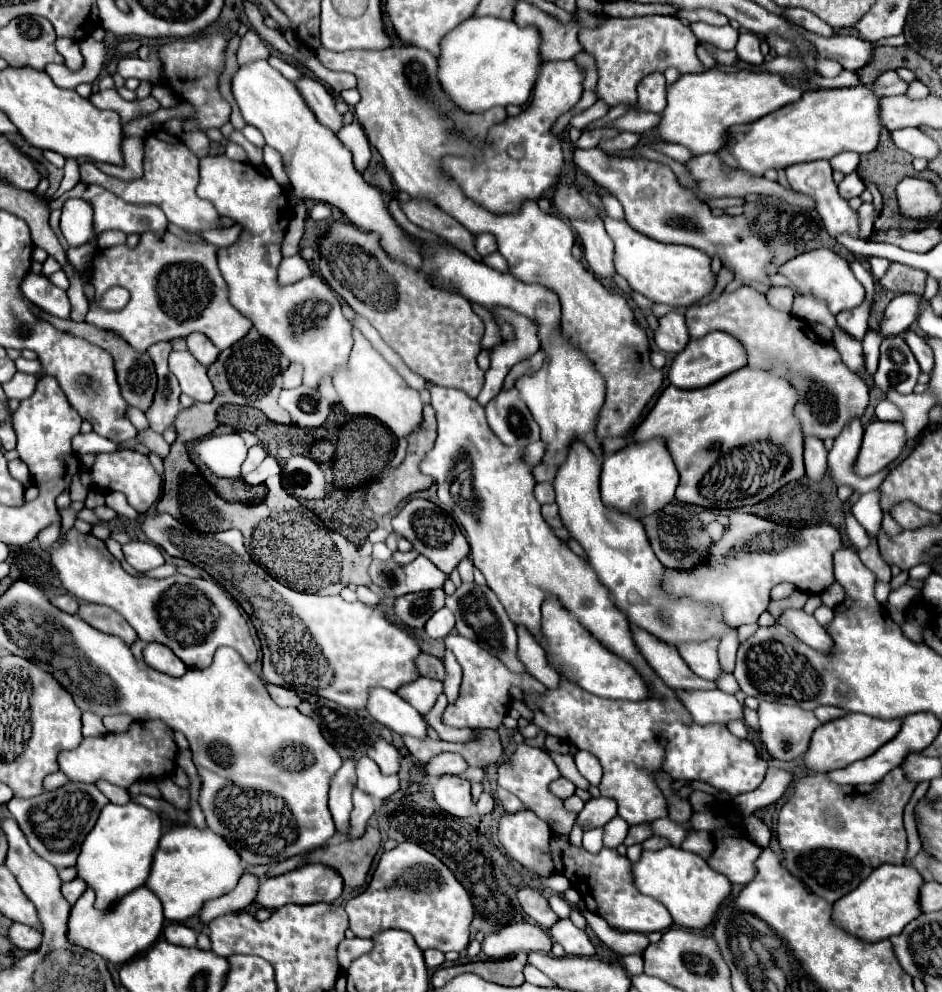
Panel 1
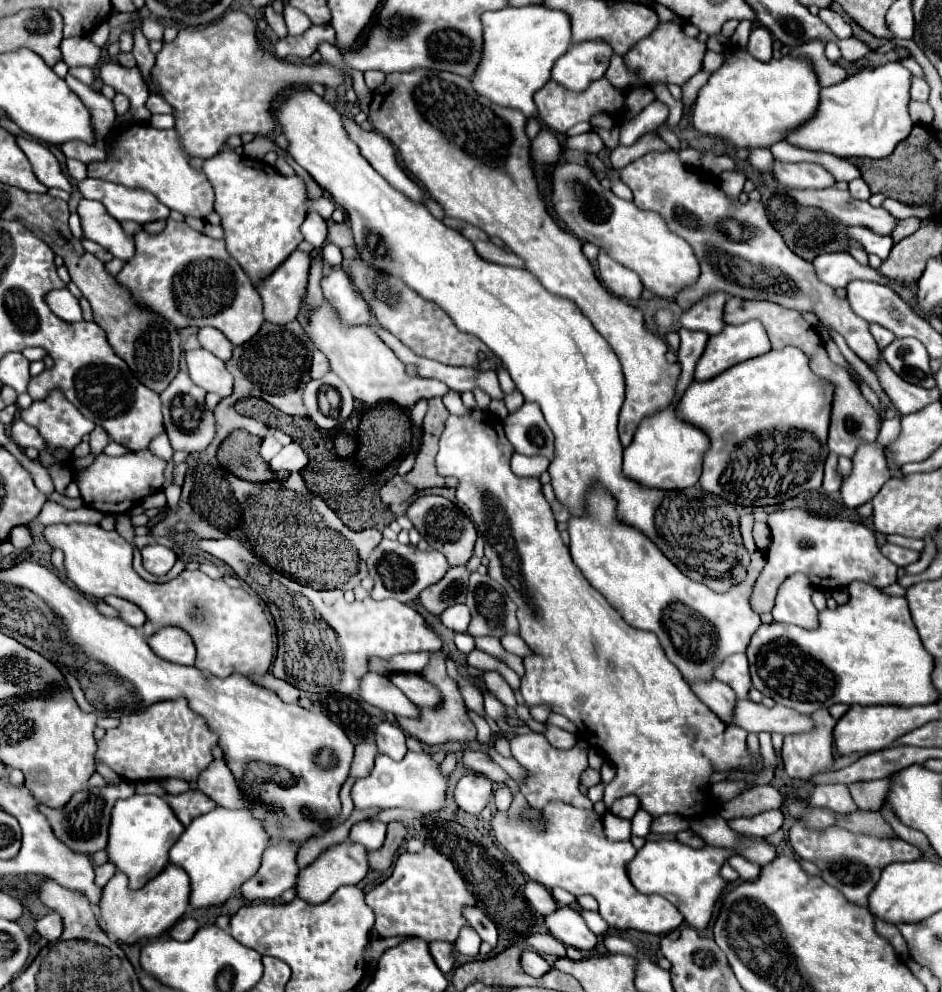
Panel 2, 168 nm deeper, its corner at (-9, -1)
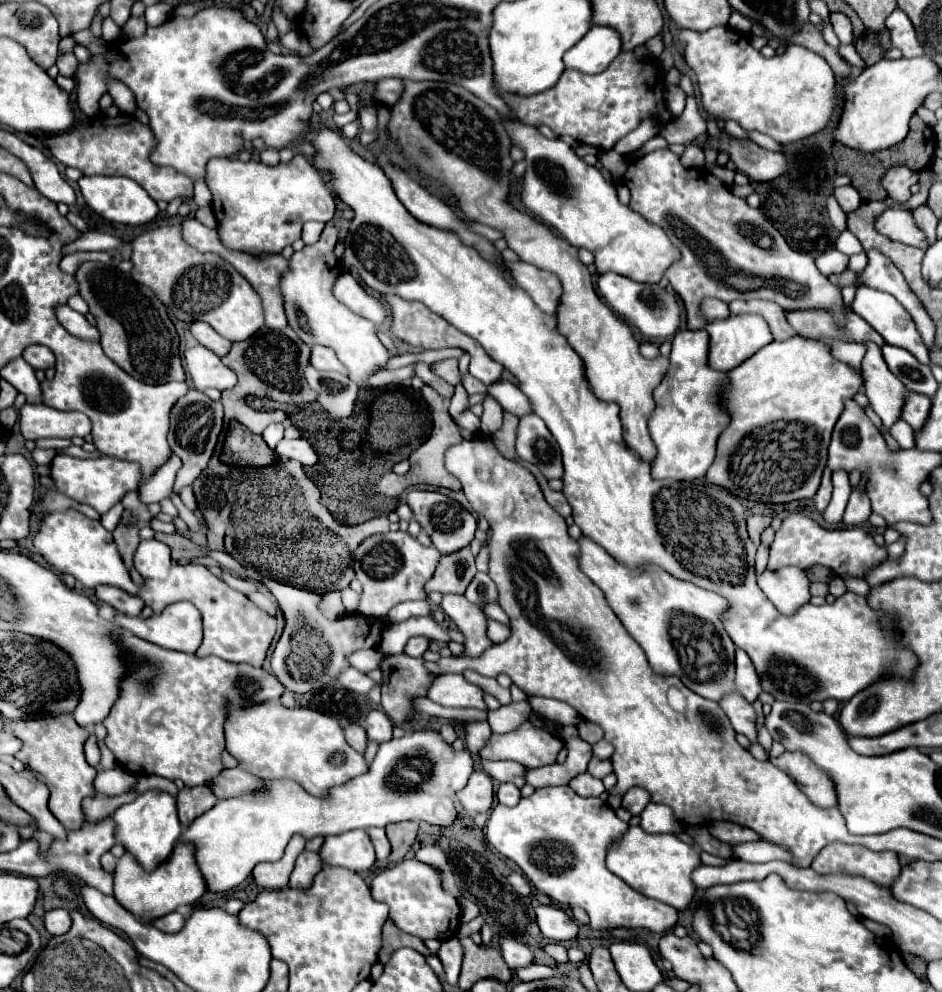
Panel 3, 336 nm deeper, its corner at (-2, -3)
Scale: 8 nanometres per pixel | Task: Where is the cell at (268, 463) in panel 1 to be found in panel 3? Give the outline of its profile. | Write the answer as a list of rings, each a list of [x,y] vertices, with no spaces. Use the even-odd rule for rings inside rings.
[[[303,437],[291,439],[291,441],[283,439],[283,441],[275,447],[275,453],[277,453],[277,457],[281,457],[281,459],[295,459],[295,461],[299,461],[299,463],[305,465],[305,467],[311,467],[311,465],[317,463],[315,451],[311,449],[309,441],[303,439]]]

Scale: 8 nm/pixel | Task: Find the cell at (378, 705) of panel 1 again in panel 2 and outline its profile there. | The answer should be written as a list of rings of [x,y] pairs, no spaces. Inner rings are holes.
[[[366,673],[366,677],[362,677],[360,681],[360,697],[364,701],[368,701],[370,705],[382,709],[382,711],[390,711],[394,715],[404,715],[404,717],[418,717],[418,709],[416,705],[384,675],[376,675],[376,673]]]

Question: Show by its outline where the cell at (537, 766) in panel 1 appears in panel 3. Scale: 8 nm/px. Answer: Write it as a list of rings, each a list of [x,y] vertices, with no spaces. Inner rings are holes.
[[[525,721],[517,731],[505,735],[491,735],[487,747],[479,753],[483,759],[507,759],[525,767],[553,765],[563,741],[555,739],[543,729],[535,729]]]

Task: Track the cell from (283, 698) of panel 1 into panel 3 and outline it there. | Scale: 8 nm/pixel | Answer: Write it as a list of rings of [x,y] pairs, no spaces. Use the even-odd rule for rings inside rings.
[[[123,631],[123,647],[127,649],[127,663],[131,671],[121,683],[121,695],[119,701],[111,707],[111,713],[107,715],[107,723],[103,721],[107,729],[105,745],[115,755],[117,763],[131,773],[137,775],[159,775],[165,779],[181,779],[187,787],[205,785],[209,779],[219,775],[223,769],[221,765],[221,753],[225,751],[225,739],[223,739],[223,721],[225,721],[225,703],[231,701],[233,705],[245,707],[255,705],[263,701],[277,701],[285,687],[275,679],[275,675],[267,673],[265,669],[255,669],[251,665],[237,665],[227,663],[219,657],[195,657],[195,655],[183,655],[179,651],[167,651],[161,647],[155,647],[127,631]]]

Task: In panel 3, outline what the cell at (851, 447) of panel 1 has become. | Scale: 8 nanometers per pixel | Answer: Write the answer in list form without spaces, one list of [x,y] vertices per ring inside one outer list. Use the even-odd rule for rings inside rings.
[[[859,485],[851,491],[849,503],[847,503],[845,513],[843,513],[843,521],[851,527],[851,525],[865,523],[869,515],[871,515],[871,503],[867,497],[867,489],[863,485]]]

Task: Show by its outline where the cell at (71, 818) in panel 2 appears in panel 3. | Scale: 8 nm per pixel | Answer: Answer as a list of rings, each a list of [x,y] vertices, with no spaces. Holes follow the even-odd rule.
[[[133,789],[115,795],[115,797],[107,797],[107,795],[93,795],[93,797],[85,797],[83,799],[83,815],[87,823],[99,823],[103,819],[107,819],[119,805],[131,803],[135,801],[137,793]]]

